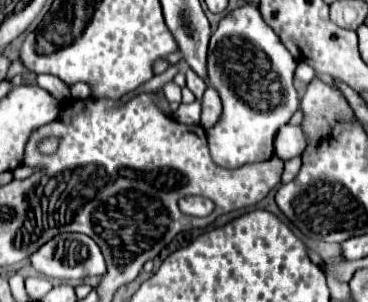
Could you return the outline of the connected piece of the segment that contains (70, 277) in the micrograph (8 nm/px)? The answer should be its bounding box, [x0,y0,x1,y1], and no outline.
[31,233,105,281]

